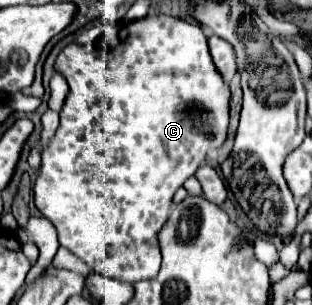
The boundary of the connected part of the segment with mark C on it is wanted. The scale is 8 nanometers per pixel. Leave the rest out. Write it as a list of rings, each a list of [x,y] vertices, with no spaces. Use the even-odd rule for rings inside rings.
[[[145,16],[141,20],[135,20],[127,26],[121,26],[117,32],[117,38],[111,42],[95,42],[91,46],[81,46],[81,44],[69,44],[67,48],[61,50],[57,64],[57,70],[61,70],[61,74],[65,76],[67,84],[69,84],[69,94],[65,98],[63,110],[59,112],[59,128],[53,134],[53,138],[49,140],[49,144],[45,146],[45,150],[41,150],[41,170],[35,182],[35,206],[37,210],[47,216],[47,220],[53,222],[59,242],[61,246],[65,246],[67,250],[71,250],[75,256],[79,256],[81,260],[87,260],[89,266],[113,280],[119,282],[139,282],[139,280],[149,280],[155,278],[161,266],[161,252],[159,252],[159,232],[163,228],[163,224],[167,222],[171,210],[173,210],[173,196],[177,192],[179,186],[183,186],[183,182],[195,174],[195,170],[199,168],[199,164],[205,160],[207,150],[211,148],[219,148],[225,142],[227,136],[227,124],[229,124],[229,84],[221,78],[221,74],[217,72],[209,48],[207,48],[207,38],[201,30],[201,26],[191,24],[187,20],[177,20],[171,16]]]

